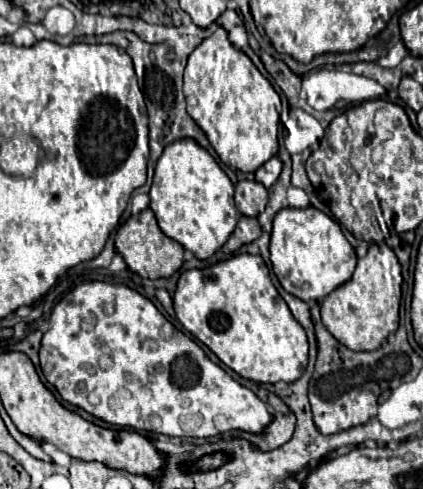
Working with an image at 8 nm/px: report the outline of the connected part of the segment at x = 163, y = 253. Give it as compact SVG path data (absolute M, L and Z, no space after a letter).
M145 208L137 216L131 216L129 220L125 220L125 224L121 224L121 228L117 230L117 236L115 236L115 248L135 274L149 278L149 280L167 278L183 266L185 248L161 232L151 208Z

